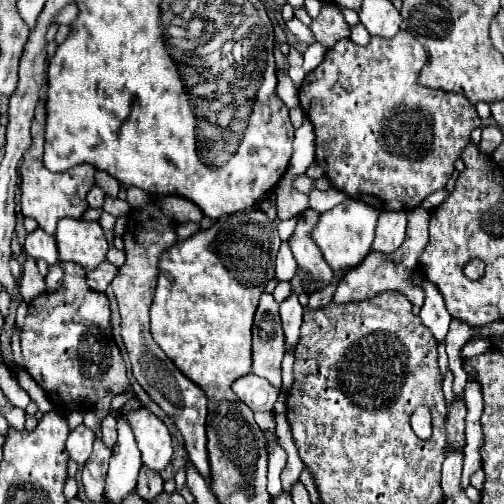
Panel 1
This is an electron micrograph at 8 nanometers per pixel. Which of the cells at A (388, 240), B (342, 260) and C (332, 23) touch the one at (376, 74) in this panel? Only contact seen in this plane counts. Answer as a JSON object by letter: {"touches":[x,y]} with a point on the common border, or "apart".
{"A":{"touches":[393,210]},"B":{"touches":[364,202]},"C":{"touches":[337,42]}}

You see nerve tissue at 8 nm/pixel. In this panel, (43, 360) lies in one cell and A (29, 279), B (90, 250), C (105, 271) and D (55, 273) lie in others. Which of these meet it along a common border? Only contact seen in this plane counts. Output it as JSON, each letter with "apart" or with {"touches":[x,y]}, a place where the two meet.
{"A":{"touches":[37,296]},"B":{"touches":[75,262]},"C":{"touches":[89,286]},"D":{"touches":[63,279]}}

